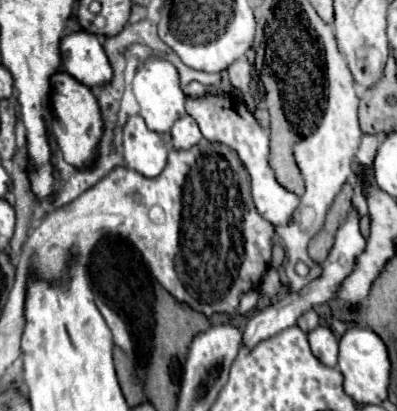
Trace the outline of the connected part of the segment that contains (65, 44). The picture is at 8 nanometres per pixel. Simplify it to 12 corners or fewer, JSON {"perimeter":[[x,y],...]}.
{"perimeter":[[86,30],[60,42],[62,68],[86,86],[112,78],[98,38]]}

